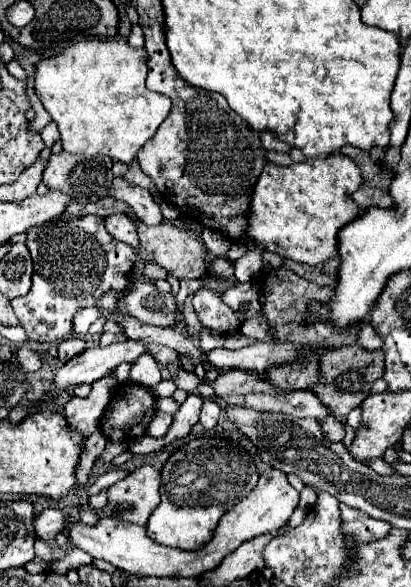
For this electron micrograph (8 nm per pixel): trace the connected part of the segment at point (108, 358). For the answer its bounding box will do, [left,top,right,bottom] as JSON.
[56,338,146,390]

